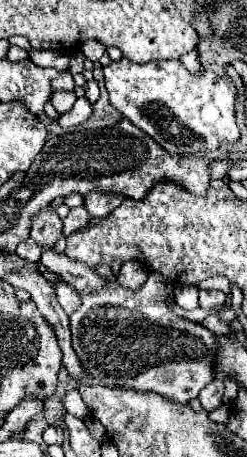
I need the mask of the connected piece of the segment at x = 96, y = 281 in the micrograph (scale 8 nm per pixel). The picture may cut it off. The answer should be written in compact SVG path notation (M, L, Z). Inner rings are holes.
M50 247L42 249L42 265L46 265L52 273L60 275L70 287L74 287L76 291L82 289L96 289L104 285L104 277L100 277L98 273L94 273L92 267L82 265L62 253L56 253Z

